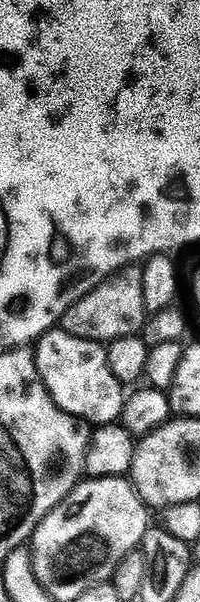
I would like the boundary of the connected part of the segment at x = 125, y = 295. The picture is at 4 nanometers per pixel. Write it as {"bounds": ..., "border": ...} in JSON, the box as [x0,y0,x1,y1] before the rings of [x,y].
{"bounds":[62,272,149,344],"border":[[[121,272],[107,280],[101,281],[95,288],[89,289],[80,301],[75,302],[69,310],[64,313],[62,319],[62,329],[65,334],[72,334],[75,338],[90,340],[107,344],[116,338],[134,338],[141,333],[144,326],[144,318],[149,317],[148,309],[144,303],[144,279],[139,273]]]}

